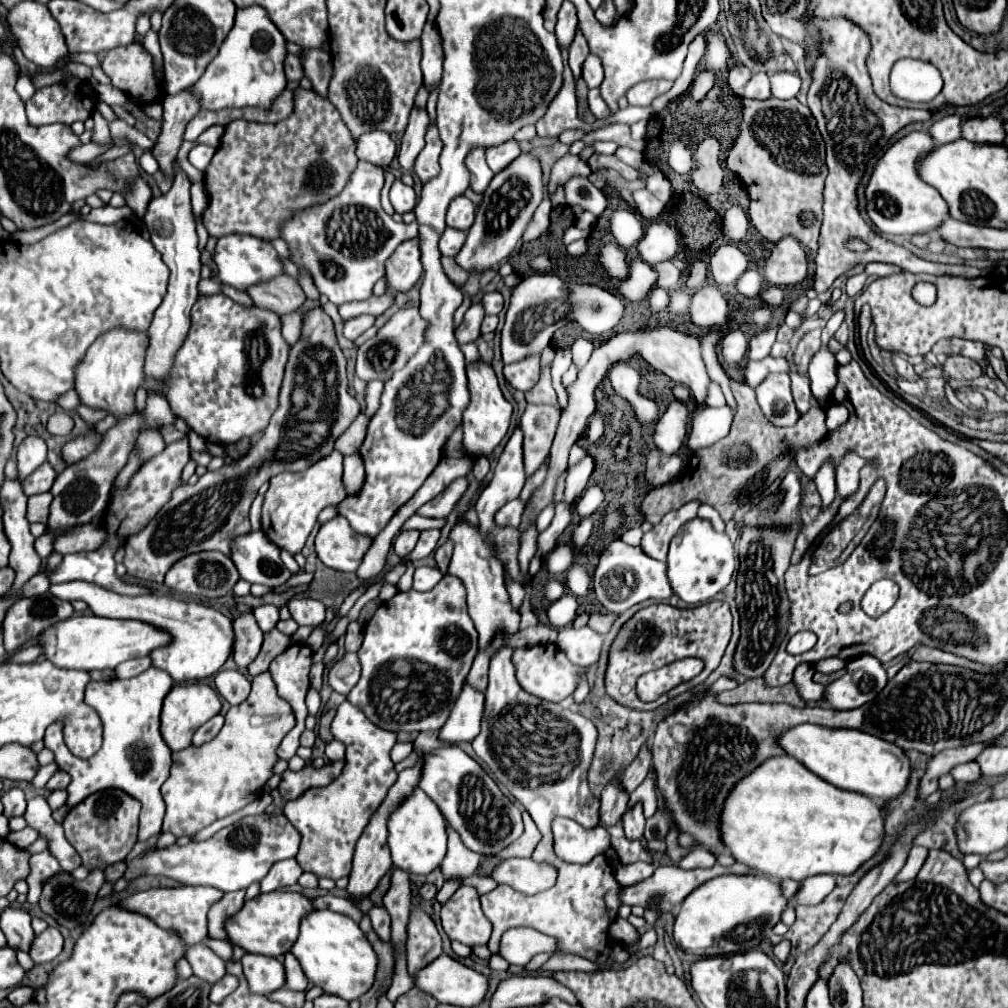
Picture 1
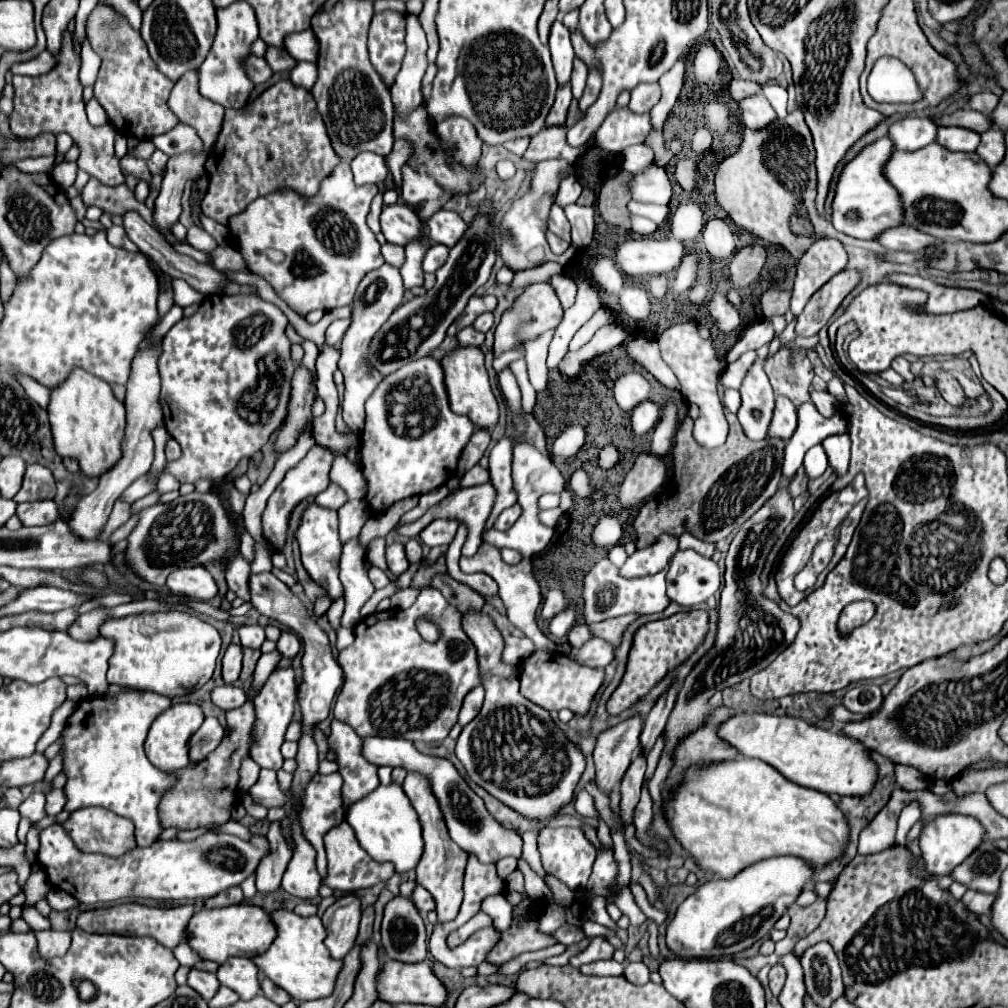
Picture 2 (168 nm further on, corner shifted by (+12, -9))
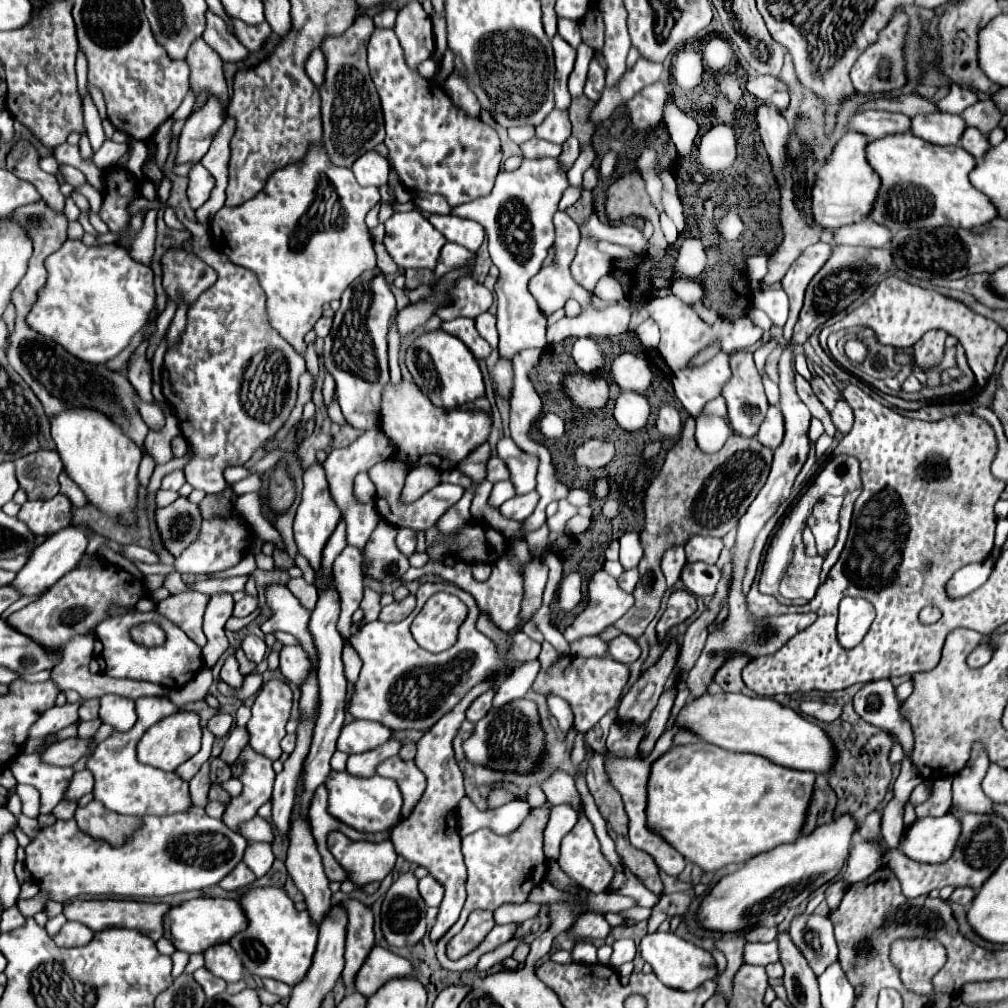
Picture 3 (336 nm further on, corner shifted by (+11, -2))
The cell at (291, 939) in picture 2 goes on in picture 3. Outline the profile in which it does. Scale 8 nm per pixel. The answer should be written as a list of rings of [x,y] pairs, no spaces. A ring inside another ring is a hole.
[[[254,887],[240,897],[240,905],[248,917],[248,929],[232,937],[230,945],[236,949],[248,973],[270,977],[290,987],[298,985],[312,965],[318,941],[318,925],[308,911],[298,911],[290,897],[276,887]]]

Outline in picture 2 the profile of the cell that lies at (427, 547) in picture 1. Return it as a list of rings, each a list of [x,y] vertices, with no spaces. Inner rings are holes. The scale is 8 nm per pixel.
[[[411,538],[407,544],[405,544],[405,552],[407,552],[407,560],[413,564],[413,562],[419,562],[423,558],[423,546],[419,540]]]

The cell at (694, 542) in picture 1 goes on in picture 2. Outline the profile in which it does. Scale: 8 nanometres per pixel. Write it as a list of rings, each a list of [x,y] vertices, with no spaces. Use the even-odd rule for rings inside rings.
[[[679,550],[669,562],[667,596],[685,608],[707,602],[719,586],[721,572],[711,558],[691,550]]]

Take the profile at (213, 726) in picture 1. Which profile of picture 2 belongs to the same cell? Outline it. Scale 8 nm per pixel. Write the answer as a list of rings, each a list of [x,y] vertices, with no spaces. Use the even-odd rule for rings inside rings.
[[[205,718],[201,728],[191,736],[189,742],[189,758],[191,762],[205,760],[207,754],[211,754],[223,740],[225,728],[219,724],[217,718]]]

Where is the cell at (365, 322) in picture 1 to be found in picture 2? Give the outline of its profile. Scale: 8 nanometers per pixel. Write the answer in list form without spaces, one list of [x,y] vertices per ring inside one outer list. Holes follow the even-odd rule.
[[[335,320],[333,324],[329,324],[327,332],[325,332],[325,340],[329,346],[339,346],[339,340],[343,338],[343,332],[347,330],[347,324],[351,324],[349,320]]]

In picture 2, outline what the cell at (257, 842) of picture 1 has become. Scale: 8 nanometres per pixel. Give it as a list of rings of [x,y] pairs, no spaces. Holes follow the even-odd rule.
[[[55,824],[41,832],[37,860],[47,872],[53,888],[71,894],[79,904],[97,904],[131,896],[151,900],[211,898],[231,886],[239,886],[249,874],[255,872],[259,860],[265,854],[265,836],[255,834],[251,842],[245,842],[231,834],[205,834],[189,842],[177,838],[157,840],[147,848],[137,846],[119,858],[111,858],[105,854],[79,852],[65,828]]]

